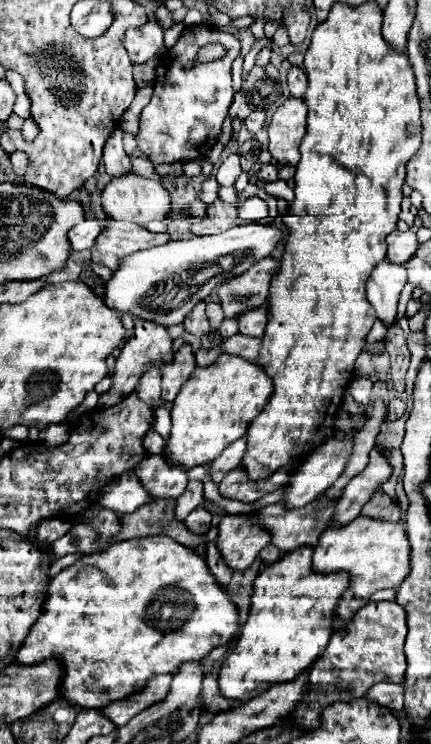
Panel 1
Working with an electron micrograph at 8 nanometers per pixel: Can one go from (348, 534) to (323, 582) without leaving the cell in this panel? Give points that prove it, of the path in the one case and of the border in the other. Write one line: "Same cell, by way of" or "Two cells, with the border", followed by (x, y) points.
Two cells, with the border (314, 548), (312, 566), (316, 572), (346, 571), (350, 575), (350, 587), (346, 593), (343, 593), (339, 605), (337, 605), (337, 618)

